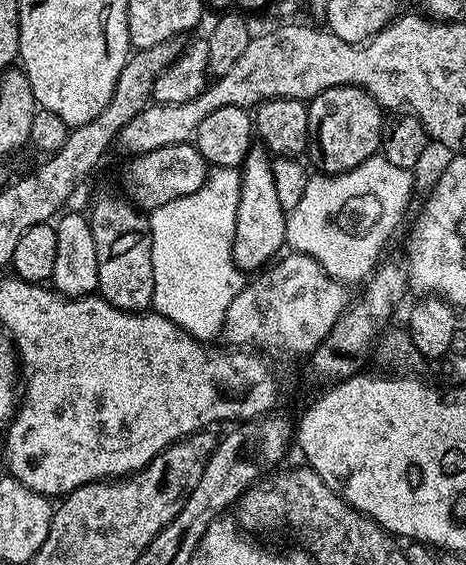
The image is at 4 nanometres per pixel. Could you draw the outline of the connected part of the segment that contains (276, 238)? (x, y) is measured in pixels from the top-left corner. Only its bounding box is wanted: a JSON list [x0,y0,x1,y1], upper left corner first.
[232,143,286,271]

